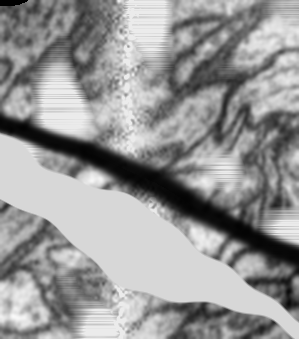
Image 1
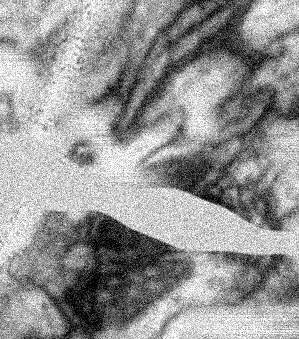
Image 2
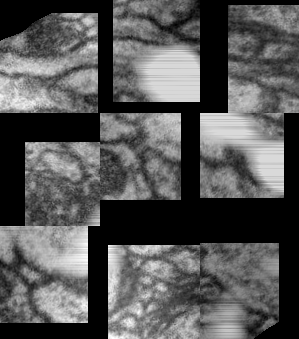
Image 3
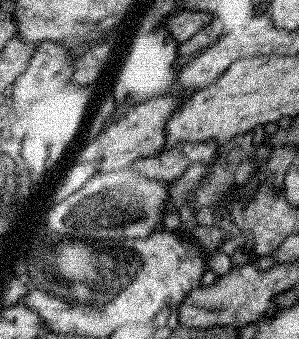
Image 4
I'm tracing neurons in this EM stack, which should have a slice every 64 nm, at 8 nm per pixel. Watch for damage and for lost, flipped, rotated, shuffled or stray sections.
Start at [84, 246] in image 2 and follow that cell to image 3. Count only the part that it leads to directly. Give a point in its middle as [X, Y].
[67, 168]

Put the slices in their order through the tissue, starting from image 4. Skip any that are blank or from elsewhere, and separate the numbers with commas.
4, 3, 1, 2

